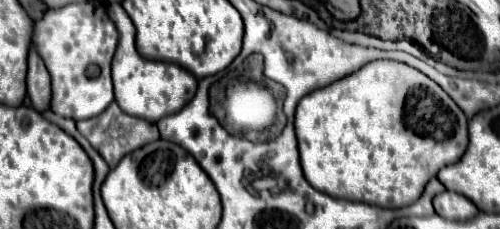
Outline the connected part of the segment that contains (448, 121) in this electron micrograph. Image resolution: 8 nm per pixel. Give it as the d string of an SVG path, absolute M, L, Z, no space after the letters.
M377 59L377 61L369 61L367 65L363 65L359 71L345 75L343 79L333 81L331 85L325 85L321 89L311 91L309 95L305 95L299 103L297 103L297 111L295 111L295 135L299 141L299 153L301 153L301 167L303 167L303 175L305 179L321 193L327 193L331 197L345 197L349 201L365 201L369 205L381 205L381 207L405 207L409 203L413 203L425 189L427 181L431 177L437 175L437 171L443 165L455 163L461 159L461 155L467 149L467 117L465 113L457 107L457 103L435 83L431 81L427 75L423 75L421 71L417 71L415 67L409 67L405 63L399 61L391 61L391 59Z

